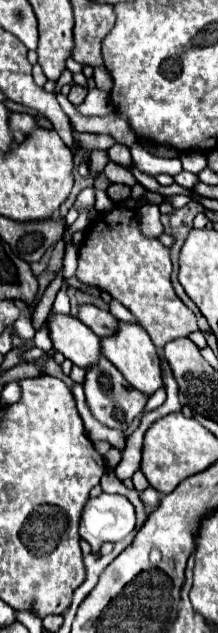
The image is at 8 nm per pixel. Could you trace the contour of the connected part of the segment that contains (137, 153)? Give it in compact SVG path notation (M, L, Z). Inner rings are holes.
M140 144L130 147L133 163L144 173L156 177L158 174L176 176L182 172L182 162L178 158L160 158L149 153Z

